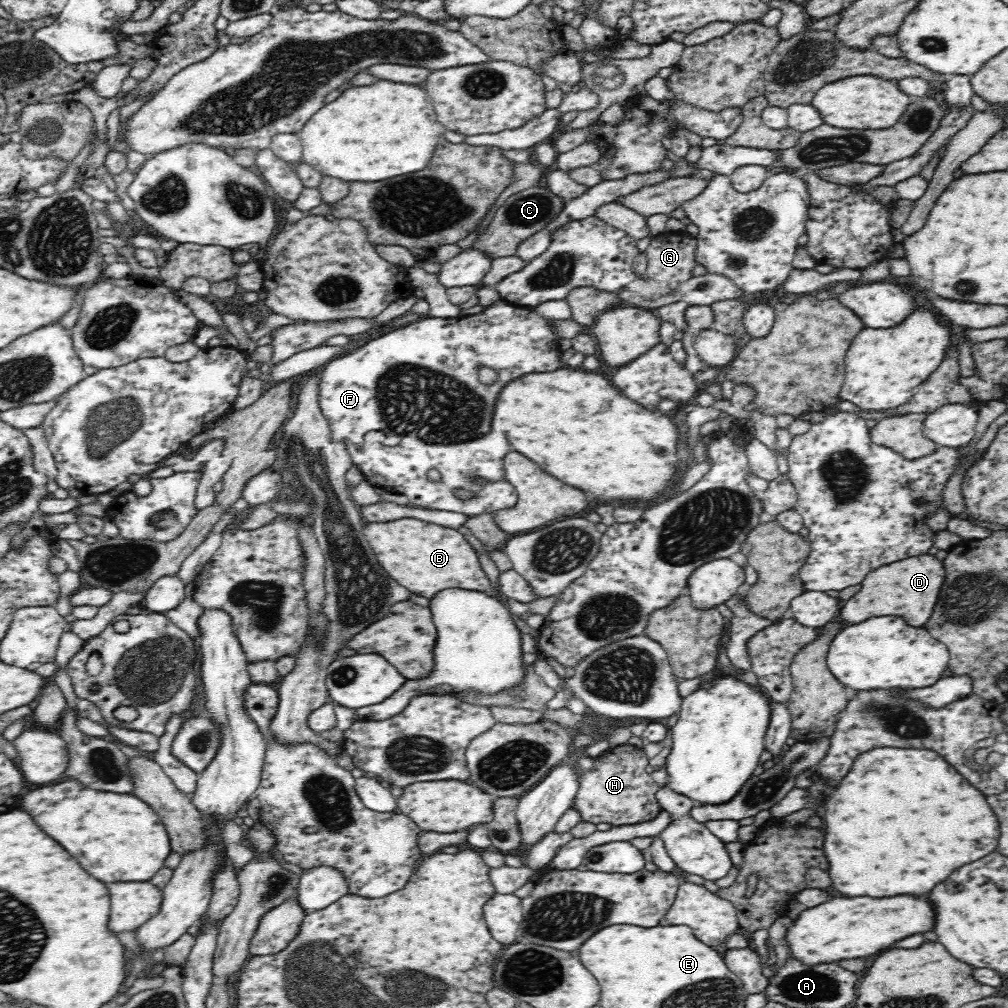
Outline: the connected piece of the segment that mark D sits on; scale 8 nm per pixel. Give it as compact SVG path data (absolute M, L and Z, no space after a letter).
M930 553L918 558L900 560L890 566L882 566L870 572L870 576L866 576L860 584L860 590L854 594L854 598L842 604L839 618L847 624L852 624L864 622L872 616L904 616L908 624L922 626L934 612L944 580L946 580L944 562L940 562Z

